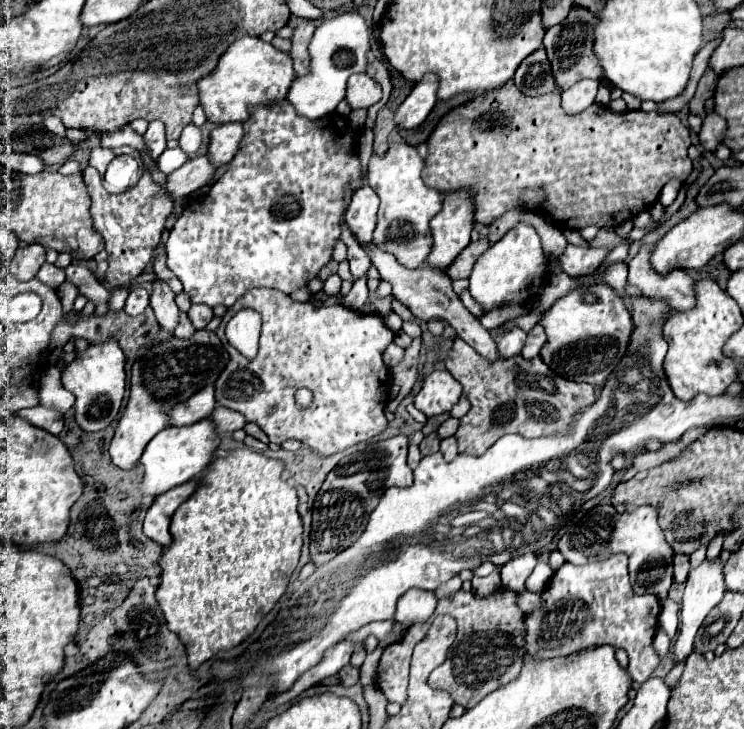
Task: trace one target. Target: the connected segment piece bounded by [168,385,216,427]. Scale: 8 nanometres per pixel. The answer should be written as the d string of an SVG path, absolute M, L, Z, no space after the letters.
M204 387L202 391L194 393L188 401L178 403L170 409L170 425L174 427L184 427L184 425L192 425L198 423L202 419L206 419L216 407L216 399L214 399L214 387Z

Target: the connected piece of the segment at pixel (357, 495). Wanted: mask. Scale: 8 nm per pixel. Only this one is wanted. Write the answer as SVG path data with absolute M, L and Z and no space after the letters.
M396 435L392 439L376 443L374 449L356 451L346 455L334 471L326 477L312 509L312 531L310 531L310 557L316 565L324 565L334 559L340 551L350 547L366 529L370 513L376 509L380 495L388 487L410 487L412 469L406 463L408 437Z

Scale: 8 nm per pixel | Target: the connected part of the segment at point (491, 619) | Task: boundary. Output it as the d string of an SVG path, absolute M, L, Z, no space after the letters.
M504 587L486 597L460 589L454 595L438 601L432 619L442 613L452 615L458 621L458 639L450 649L446 663L430 673L428 683L434 689L448 691L458 705L470 709L478 705L486 695L518 677L526 655L524 613L516 605L516 593Z

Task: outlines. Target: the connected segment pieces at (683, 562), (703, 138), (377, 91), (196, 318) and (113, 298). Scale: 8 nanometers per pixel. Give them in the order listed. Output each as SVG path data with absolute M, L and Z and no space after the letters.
M676 555L674 557L674 577L678 581L686 581L686 573L688 573L688 557L686 555Z
M708 113L702 121L702 127L700 127L700 145L706 149L706 151L714 151L716 145L720 145L722 141L722 135L726 131L726 121L716 115L716 113Z
M356 73L348 79L346 89L346 101L352 109L368 109L370 105L378 103L382 97L382 87L378 81L374 81L368 73Z
M192 305L192 307L188 309L188 319L190 319L192 325L198 327L198 329L204 329L204 327L210 323L212 317L214 317L214 313L212 313L212 309L206 307L206 305Z
M114 287L110 289L110 309L122 309L124 307L124 301L128 297L128 289L124 287Z

